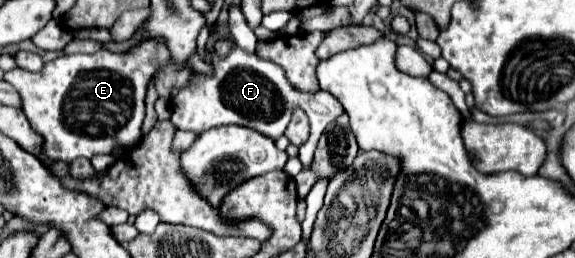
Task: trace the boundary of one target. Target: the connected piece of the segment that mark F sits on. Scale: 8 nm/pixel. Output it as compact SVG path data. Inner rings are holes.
M215 32L215 36L209 42L209 58L211 58L211 68L213 74L201 74L197 72L185 88L177 96L169 100L171 112L173 112L173 124L177 124L179 130L191 130L195 134L201 134L205 130L211 130L215 126L227 126L227 124L237 124L237 126L247 126L253 128L273 140L282 136L291 122L291 114L295 108L303 108L305 114L311 120L311 136L306 145L300 147L298 157L302 163L302 170L309 170L314 158L314 152L321 134L329 123L333 122L341 112L341 104L335 96L329 96L329 92L317 90L317 92L301 92L295 90L287 78L281 66L261 60L255 52L247 52L237 46L231 34L221 34ZM227 40L231 44L231 50L225 58L219 58L215 50L215 42Z

